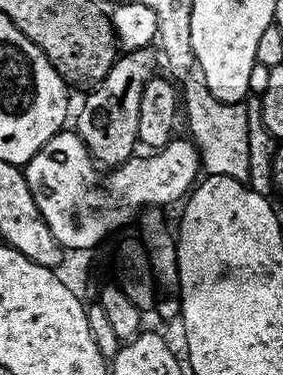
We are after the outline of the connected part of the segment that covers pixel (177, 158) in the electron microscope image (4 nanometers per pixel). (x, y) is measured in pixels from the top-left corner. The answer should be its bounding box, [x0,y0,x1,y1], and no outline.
[22,128,201,252]

